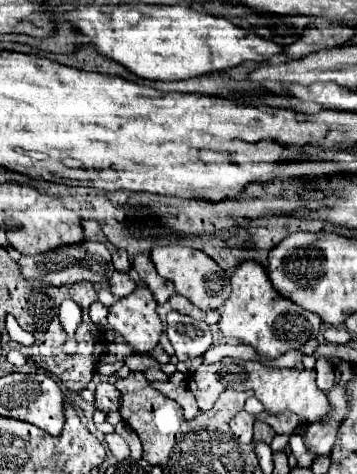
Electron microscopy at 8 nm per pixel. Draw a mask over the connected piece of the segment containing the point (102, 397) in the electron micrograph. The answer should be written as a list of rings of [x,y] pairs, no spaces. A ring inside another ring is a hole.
[[[100,383],[96,387],[96,407],[104,413],[112,413],[112,411],[118,411],[120,409],[120,403],[122,403],[122,395],[120,391],[112,385],[112,383]]]

